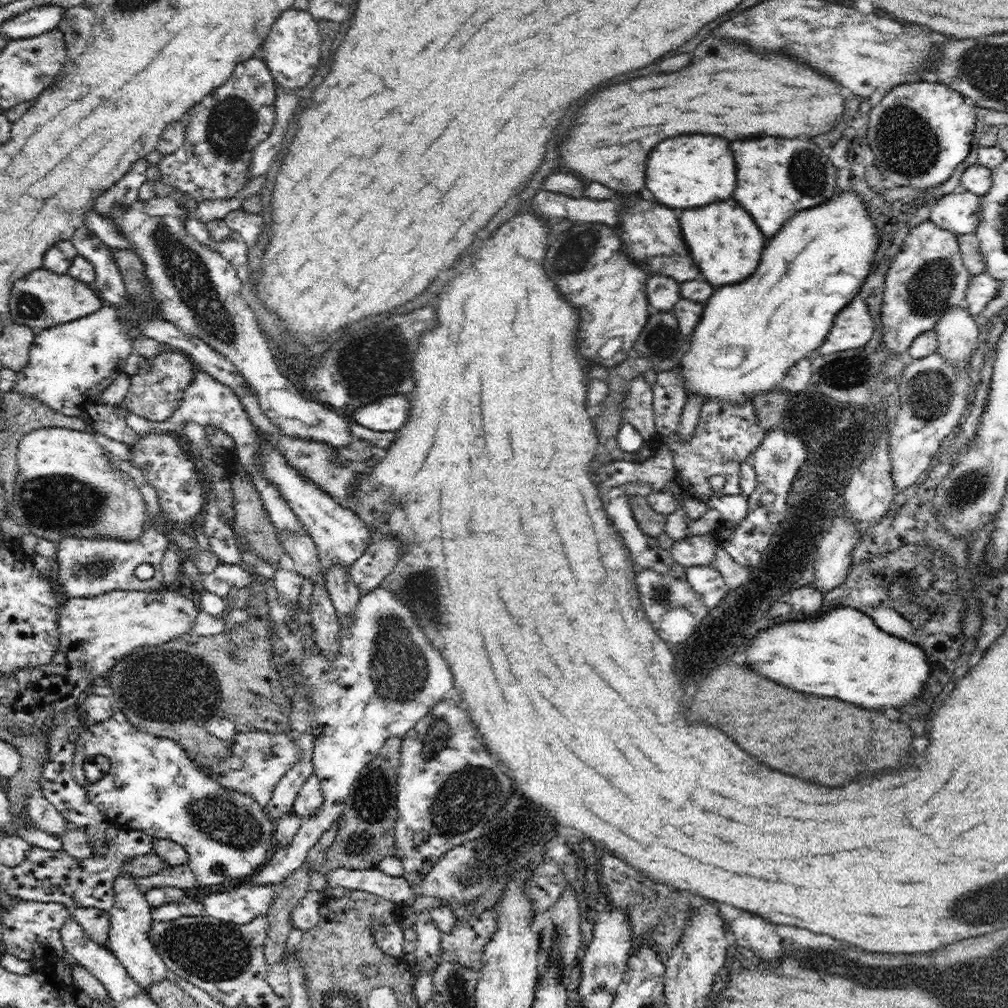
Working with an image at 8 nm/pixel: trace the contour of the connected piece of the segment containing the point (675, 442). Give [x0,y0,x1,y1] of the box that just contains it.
[665,398,764,501]

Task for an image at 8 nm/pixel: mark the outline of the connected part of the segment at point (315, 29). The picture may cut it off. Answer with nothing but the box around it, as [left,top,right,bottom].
[259,8,321,90]

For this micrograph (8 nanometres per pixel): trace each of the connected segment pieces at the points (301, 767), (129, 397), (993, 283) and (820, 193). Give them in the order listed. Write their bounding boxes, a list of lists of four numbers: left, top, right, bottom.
[[264,733,315,822],[122,351,197,422],[966,272,1000,316],[732,136,836,238]]

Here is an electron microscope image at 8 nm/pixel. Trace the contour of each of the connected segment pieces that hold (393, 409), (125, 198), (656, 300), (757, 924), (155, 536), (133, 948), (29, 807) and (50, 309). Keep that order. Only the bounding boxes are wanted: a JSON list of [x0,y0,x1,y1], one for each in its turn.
[[354,394,408,432],[92,157,148,218],[646,274,681,311],[732,912,782,962],[53,455,171,599],[107,874,171,990],[25,790,68,836],[9,266,103,334]]

